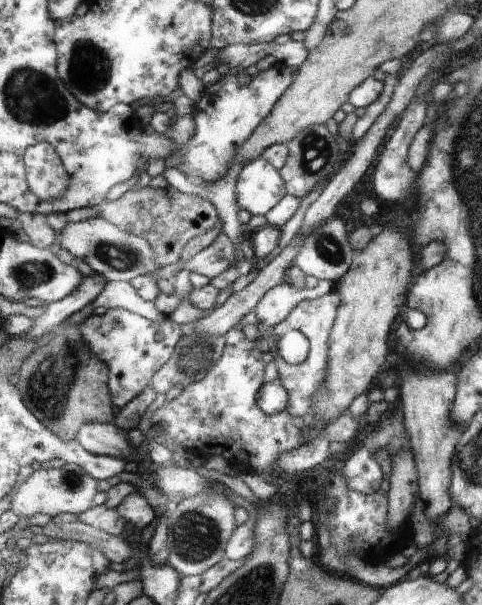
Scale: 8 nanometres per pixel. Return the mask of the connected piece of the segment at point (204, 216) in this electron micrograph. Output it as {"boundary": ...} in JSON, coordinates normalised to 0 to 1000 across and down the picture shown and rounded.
{"boundary":[[[353,304],[342,311],[320,312],[307,306],[284,316],[268,312],[255,324],[257,331],[253,326],[232,334],[214,331],[203,339],[212,359],[257,382],[299,393],[317,408],[324,436],[332,441],[369,431],[382,407],[398,393],[425,387],[454,364],[438,334],[413,324],[378,321]]]}

